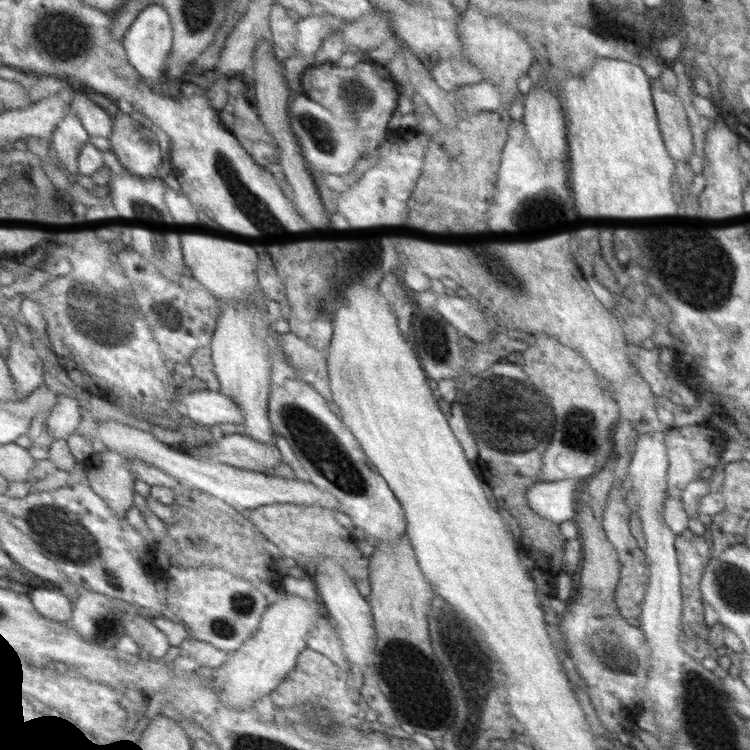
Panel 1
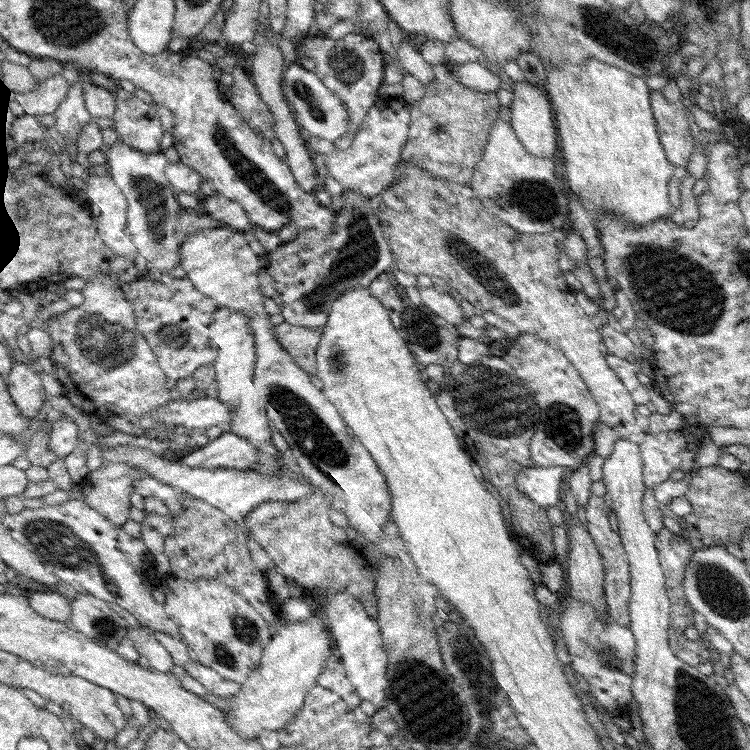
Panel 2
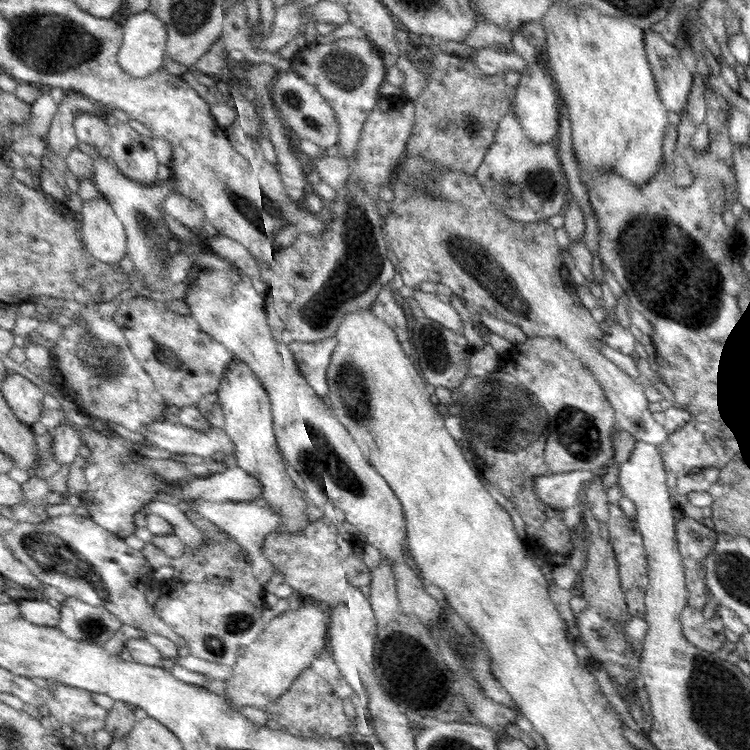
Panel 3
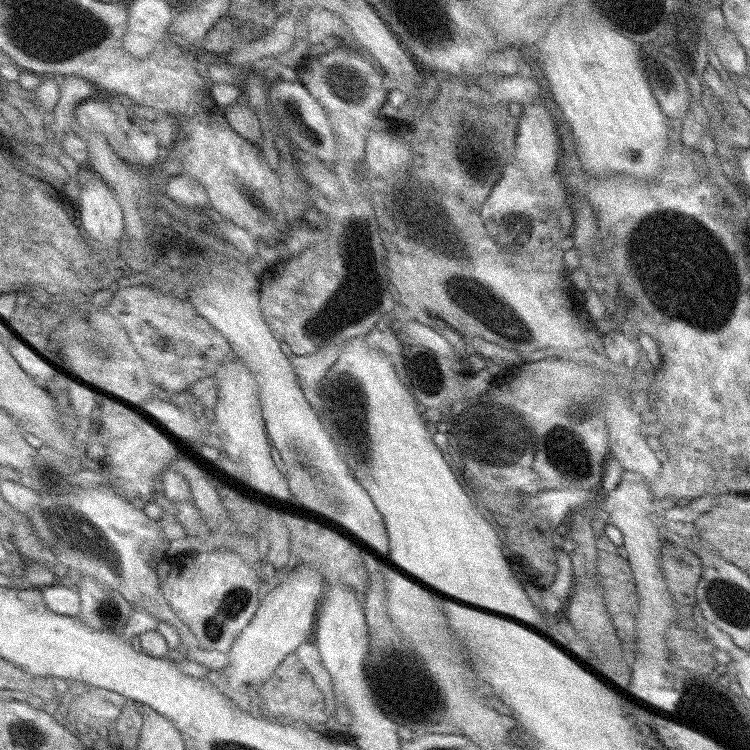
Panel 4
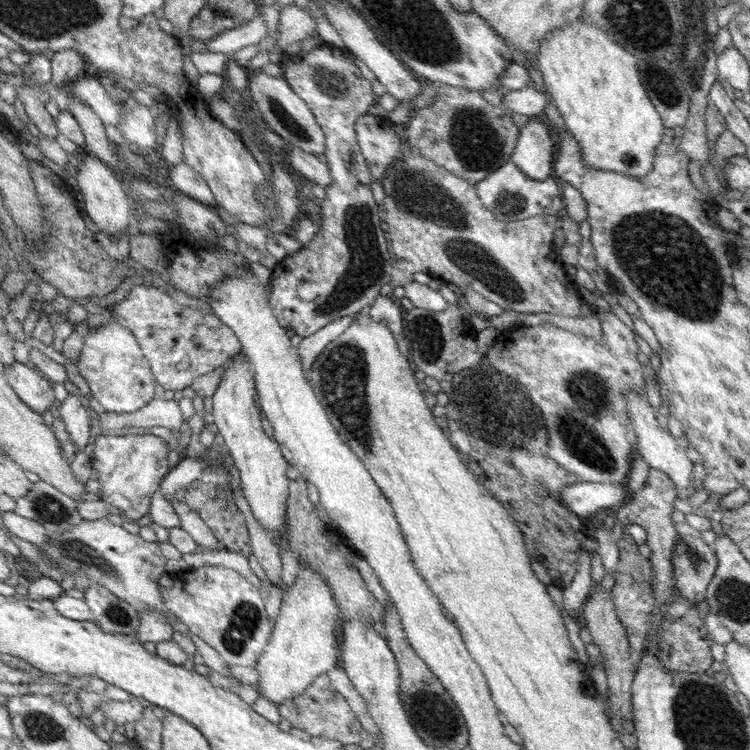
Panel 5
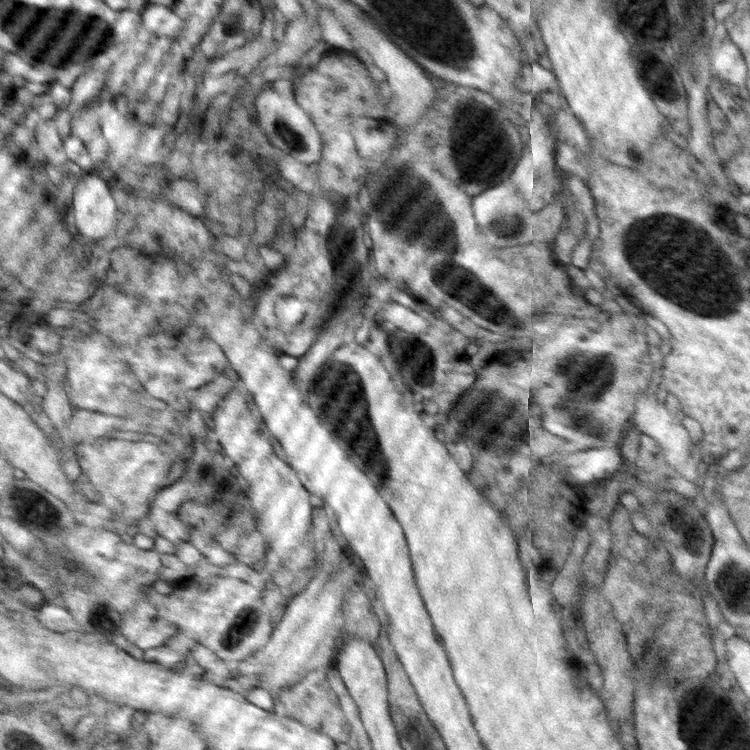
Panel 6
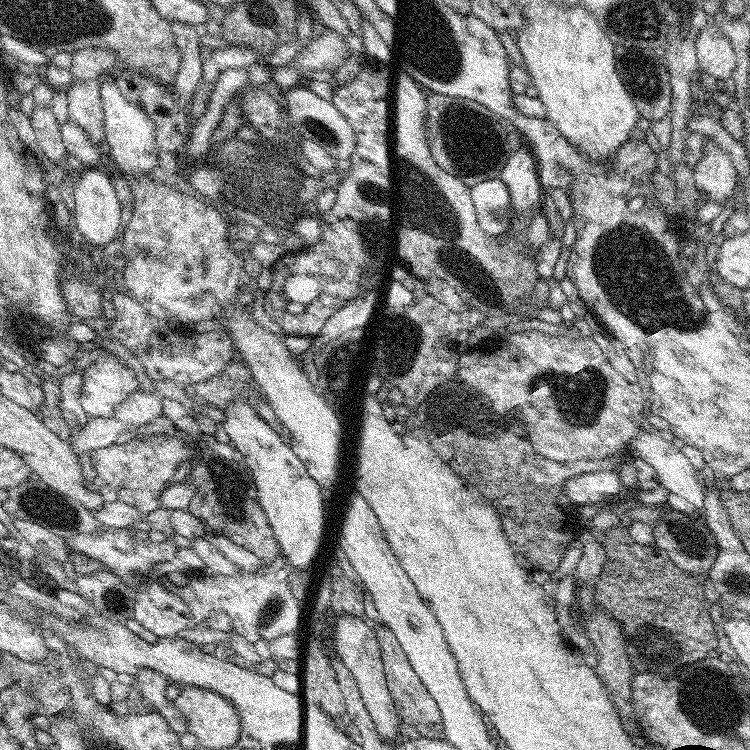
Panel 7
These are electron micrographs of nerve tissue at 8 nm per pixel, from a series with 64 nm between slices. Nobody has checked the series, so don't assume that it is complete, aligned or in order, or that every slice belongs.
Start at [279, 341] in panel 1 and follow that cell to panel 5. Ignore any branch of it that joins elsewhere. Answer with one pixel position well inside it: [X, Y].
[313, 346]

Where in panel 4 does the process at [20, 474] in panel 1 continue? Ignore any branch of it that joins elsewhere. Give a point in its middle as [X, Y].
[12, 451]

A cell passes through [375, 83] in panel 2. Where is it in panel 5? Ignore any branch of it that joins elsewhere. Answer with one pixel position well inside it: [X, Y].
[349, 260]

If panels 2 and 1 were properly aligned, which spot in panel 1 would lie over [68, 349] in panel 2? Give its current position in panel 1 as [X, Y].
[63, 321]

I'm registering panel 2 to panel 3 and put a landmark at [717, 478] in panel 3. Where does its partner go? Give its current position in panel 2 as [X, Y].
[690, 484]

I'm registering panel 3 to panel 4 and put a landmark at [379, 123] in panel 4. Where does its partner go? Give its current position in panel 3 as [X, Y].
[375, 102]

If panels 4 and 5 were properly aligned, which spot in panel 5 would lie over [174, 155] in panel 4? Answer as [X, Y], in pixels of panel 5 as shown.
[169, 144]

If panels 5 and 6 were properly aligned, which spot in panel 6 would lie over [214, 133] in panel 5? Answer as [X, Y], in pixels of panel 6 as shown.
[216, 150]

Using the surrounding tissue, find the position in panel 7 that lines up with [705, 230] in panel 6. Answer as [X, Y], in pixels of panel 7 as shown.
[664, 241]

